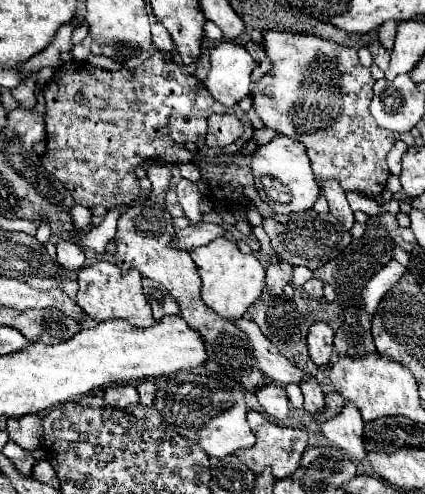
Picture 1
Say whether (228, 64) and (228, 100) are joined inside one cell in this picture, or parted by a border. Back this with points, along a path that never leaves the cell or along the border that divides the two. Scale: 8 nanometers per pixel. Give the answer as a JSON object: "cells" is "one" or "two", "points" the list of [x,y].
{"cells":"one","points":[[224,82]]}

